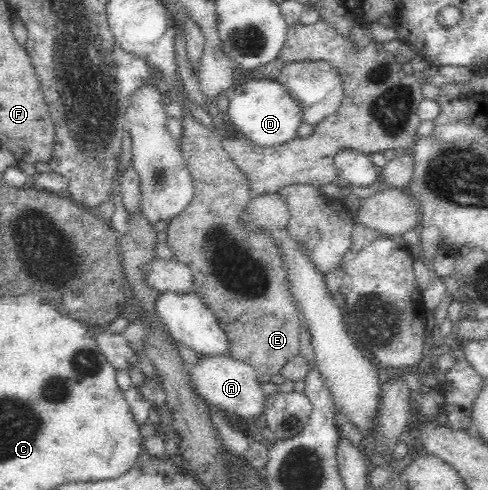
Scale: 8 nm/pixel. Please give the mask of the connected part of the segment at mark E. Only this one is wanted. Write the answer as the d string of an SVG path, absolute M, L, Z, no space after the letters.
M187 111L185 112L185 121L181 121L180 125L183 127L182 138L180 141L180 149L182 150L183 158L185 159L187 168L193 177L193 184L195 187L195 199L192 201L190 206L185 208L185 211L175 218L169 220L168 228L166 231L166 244L172 251L172 258L175 262L182 262L191 269L193 275L193 292L202 300L202 303L217 317L219 325L227 331L229 339L232 340L232 350L229 356L235 360L243 362L249 362L251 366L257 368L258 380L261 383L271 380L273 375L281 373L281 367L290 359L293 358L297 353L300 353L301 344L301 314L296 310L294 300L292 300L291 293L288 291L288 285L285 283L284 270L282 269L282 262L280 262L280 256L278 250L276 250L276 239L271 235L270 232L261 232L260 230L247 230L239 220L239 215L243 212L243 208L247 206L250 198L253 194L250 193L250 188L244 180L244 176L240 174L238 168L232 164L231 159L228 158L228 154L222 147L222 138L214 126L206 128L201 125L198 121L195 121Z

